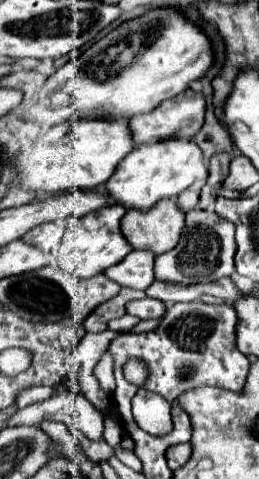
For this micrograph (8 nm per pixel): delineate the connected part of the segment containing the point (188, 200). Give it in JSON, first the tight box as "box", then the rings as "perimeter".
{"box":[177,190,199,212],"perimeter":[[[185,190],[185,194],[181,194],[181,198],[177,198],[177,206],[181,206],[181,210],[189,212],[197,206],[199,202],[199,192],[193,192],[193,190]]]}

